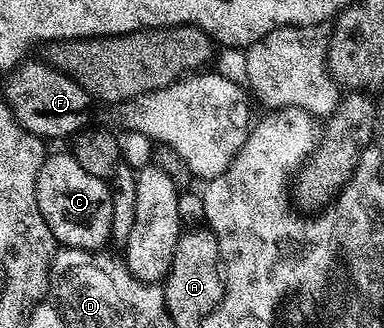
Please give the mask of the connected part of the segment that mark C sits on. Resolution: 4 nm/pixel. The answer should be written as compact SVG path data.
M50 153L41 166L37 177L37 203L47 228L51 228L54 239L62 247L71 250L100 251L104 242L110 241L111 192L106 179L91 176L79 165L72 153Z

